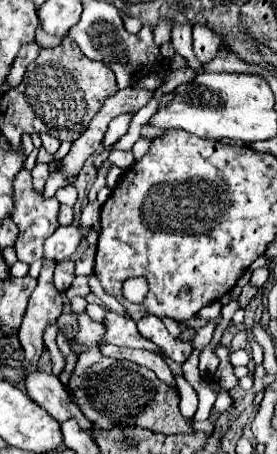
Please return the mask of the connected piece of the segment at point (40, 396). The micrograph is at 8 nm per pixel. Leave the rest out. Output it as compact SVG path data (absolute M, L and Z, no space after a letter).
M32 372L26 378L26 390L28 390L28 396L40 408L44 408L56 422L62 424L70 418L76 418L82 430L90 432L94 428L92 422L86 420L86 416L78 410L78 406L74 404L72 396L68 394L66 386L60 382L58 376L46 374L46 372Z

